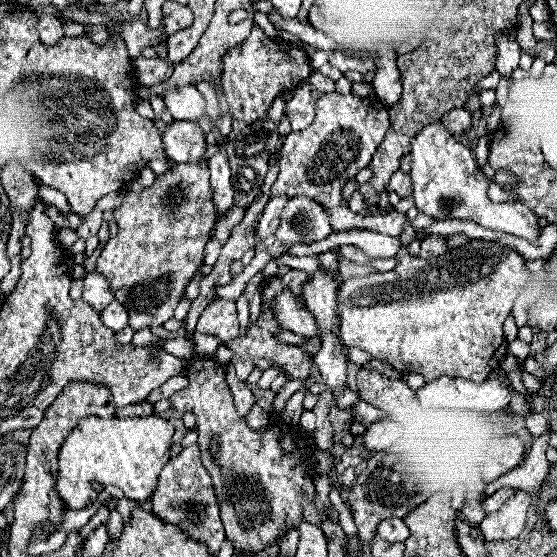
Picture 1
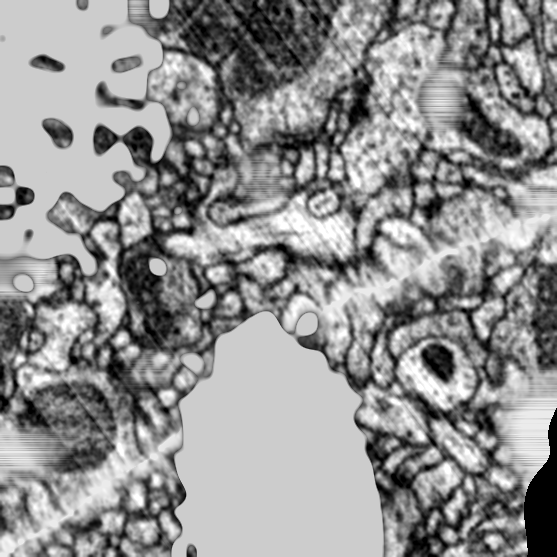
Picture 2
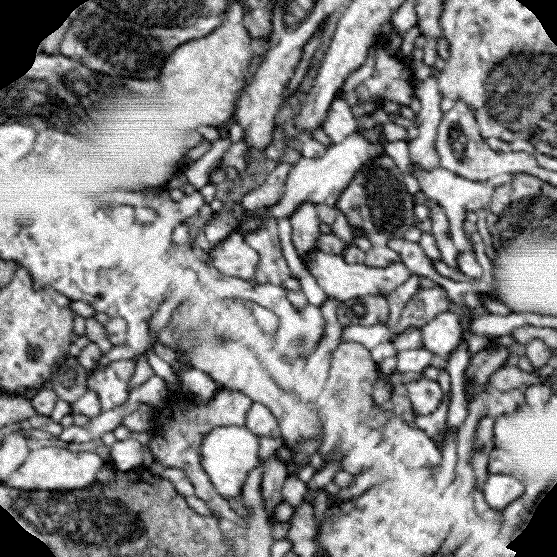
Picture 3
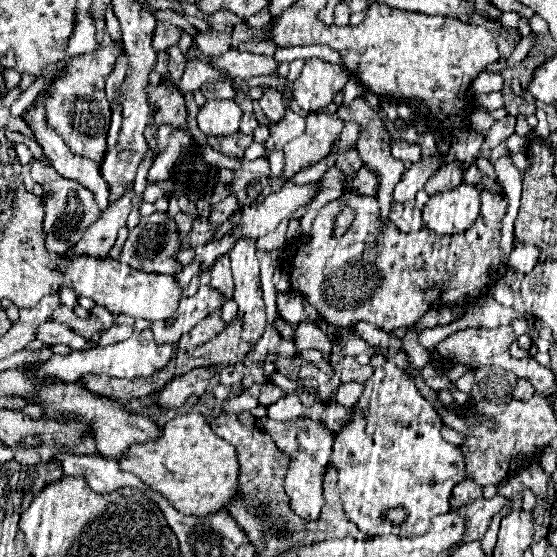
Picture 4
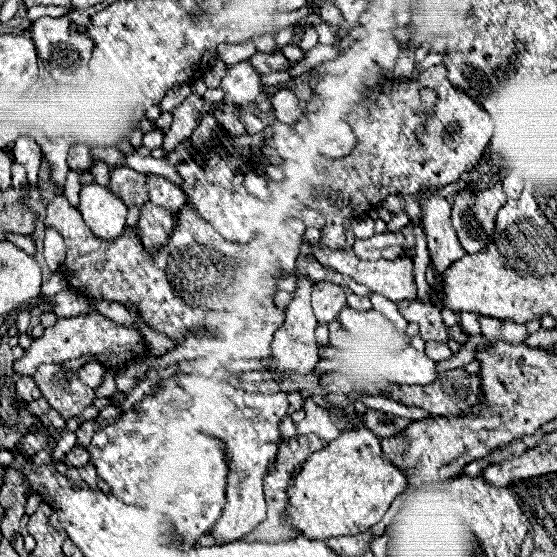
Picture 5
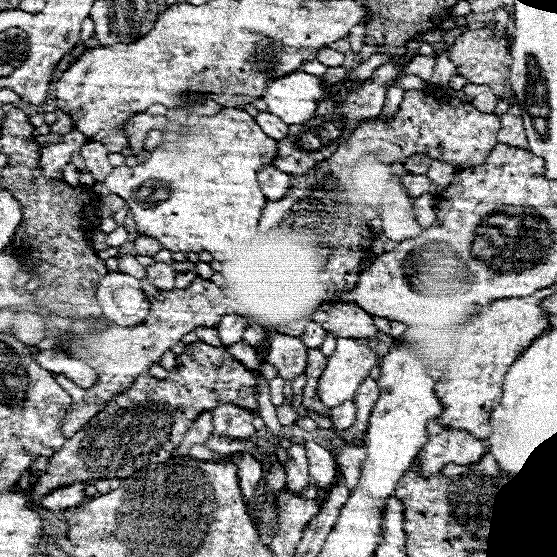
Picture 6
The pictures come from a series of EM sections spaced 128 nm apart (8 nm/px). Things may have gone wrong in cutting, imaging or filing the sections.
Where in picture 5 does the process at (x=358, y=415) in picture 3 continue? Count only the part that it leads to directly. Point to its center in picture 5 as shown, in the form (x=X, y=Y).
(x=253, y=125)

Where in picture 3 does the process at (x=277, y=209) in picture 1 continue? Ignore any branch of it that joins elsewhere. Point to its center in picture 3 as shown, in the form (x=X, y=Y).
(x=305, y=225)

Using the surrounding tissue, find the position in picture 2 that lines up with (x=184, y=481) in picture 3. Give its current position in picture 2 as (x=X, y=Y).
(x=482, y=349)

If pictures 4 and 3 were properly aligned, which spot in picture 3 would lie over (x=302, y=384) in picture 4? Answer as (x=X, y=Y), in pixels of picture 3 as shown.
(x=177, y=223)

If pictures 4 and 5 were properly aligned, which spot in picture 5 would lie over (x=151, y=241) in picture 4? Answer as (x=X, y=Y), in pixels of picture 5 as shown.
(x=401, y=251)

